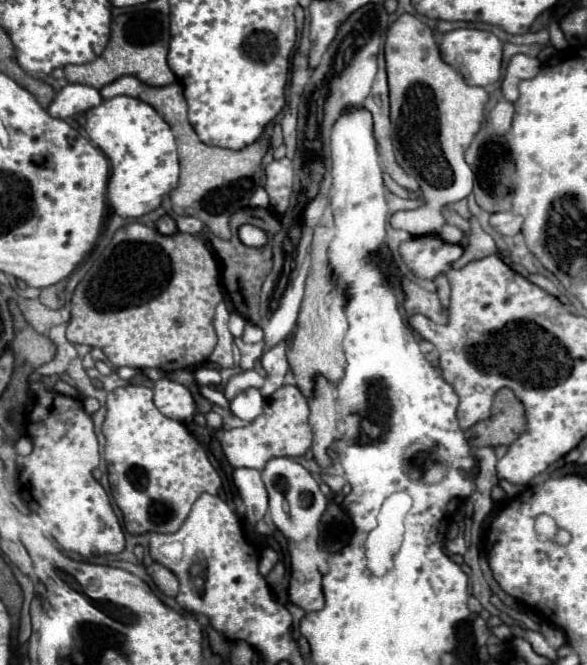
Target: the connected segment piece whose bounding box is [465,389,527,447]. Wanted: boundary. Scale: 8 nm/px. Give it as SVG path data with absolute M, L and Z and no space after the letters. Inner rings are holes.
M501 389L495 395L491 419L479 421L475 425L475 433L473 427L467 429L465 439L473 447L511 445L521 433L525 433L525 429L527 429L527 417L523 403L515 397L511 389Z

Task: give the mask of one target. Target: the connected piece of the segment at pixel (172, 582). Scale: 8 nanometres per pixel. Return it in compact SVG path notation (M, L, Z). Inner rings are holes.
M151 563L147 567L147 573L153 577L153 581L157 583L157 587L165 593L165 595L171 595L175 597L177 591L179 591L179 579L173 571L169 571L167 567L159 565L159 563Z

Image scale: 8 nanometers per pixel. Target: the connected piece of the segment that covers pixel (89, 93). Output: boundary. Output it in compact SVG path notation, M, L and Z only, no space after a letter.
M69 83L67 87L63 87L53 103L49 105L47 113L51 117L57 117L57 119L67 119L75 113L81 113L81 111L87 111L91 107L97 107L99 103L103 101L99 89L95 87L89 87L89 85L79 85L79 83Z

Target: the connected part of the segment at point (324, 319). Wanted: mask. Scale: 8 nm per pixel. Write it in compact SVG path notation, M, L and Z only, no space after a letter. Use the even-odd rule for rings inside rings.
M317 227L313 233L313 253L311 253L311 271L307 277L305 297L301 303L299 319L293 329L293 337L287 345L287 359L289 367L295 375L297 387L305 397L313 395L313 377L317 373L325 375L331 383L337 383L343 377L345 369L345 355L341 349L341 341L347 333L347 317L343 313L345 297L341 295L339 287L333 283L327 263L327 245L331 241L331 229Z

